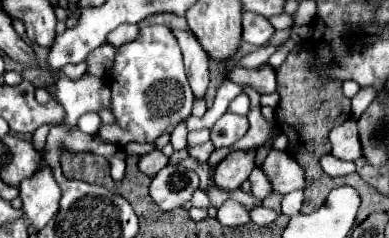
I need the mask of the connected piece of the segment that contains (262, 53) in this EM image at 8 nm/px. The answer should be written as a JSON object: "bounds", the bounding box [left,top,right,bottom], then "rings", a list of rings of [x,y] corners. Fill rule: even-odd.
{"bounds":[227,44,278,70],"rings":[[[269,44],[268,46],[259,47],[259,50],[256,50],[250,54],[244,56],[238,62],[229,62],[229,66],[227,66],[227,70],[231,70],[231,68],[235,68],[235,66],[241,68],[256,68],[263,64],[266,64],[270,58],[270,56],[278,49],[277,46],[273,46]]]}

